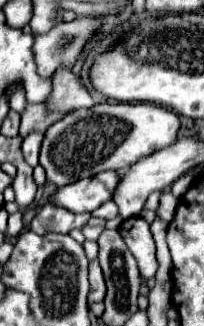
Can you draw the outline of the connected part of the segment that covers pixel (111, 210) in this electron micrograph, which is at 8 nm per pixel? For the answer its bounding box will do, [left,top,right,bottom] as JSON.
[92,202,118,220]

